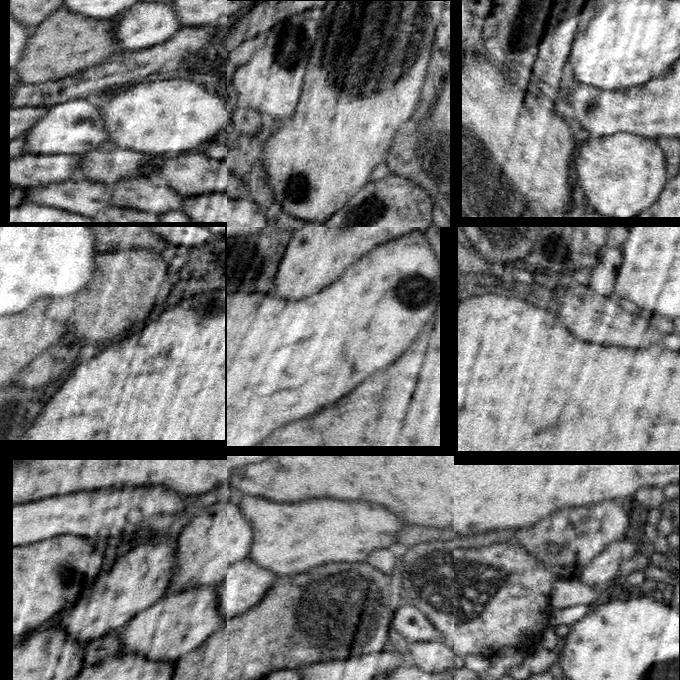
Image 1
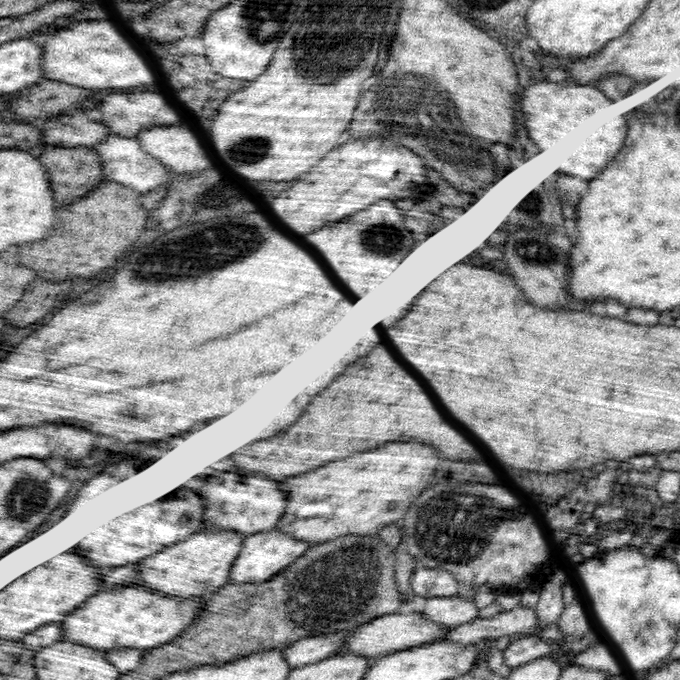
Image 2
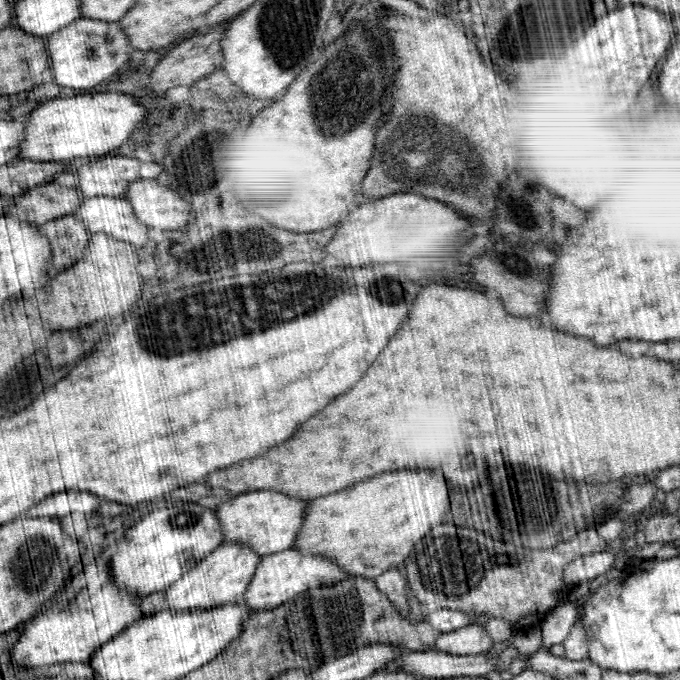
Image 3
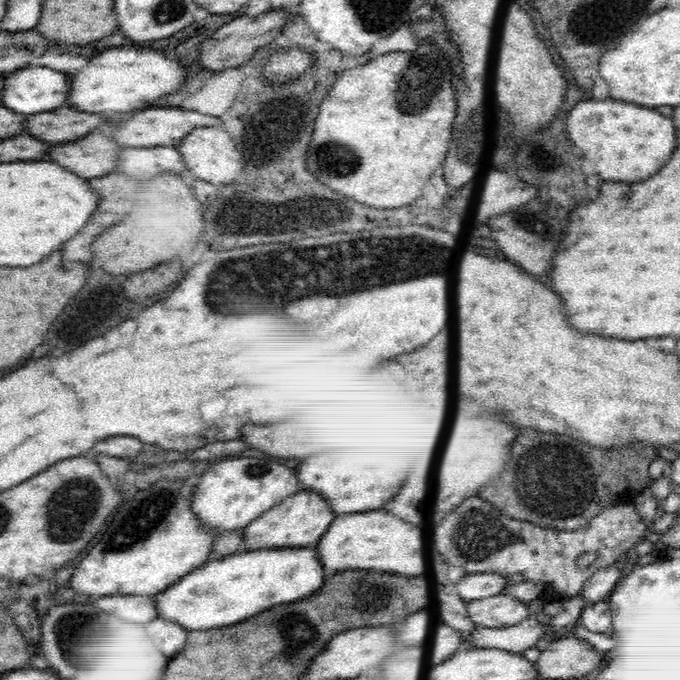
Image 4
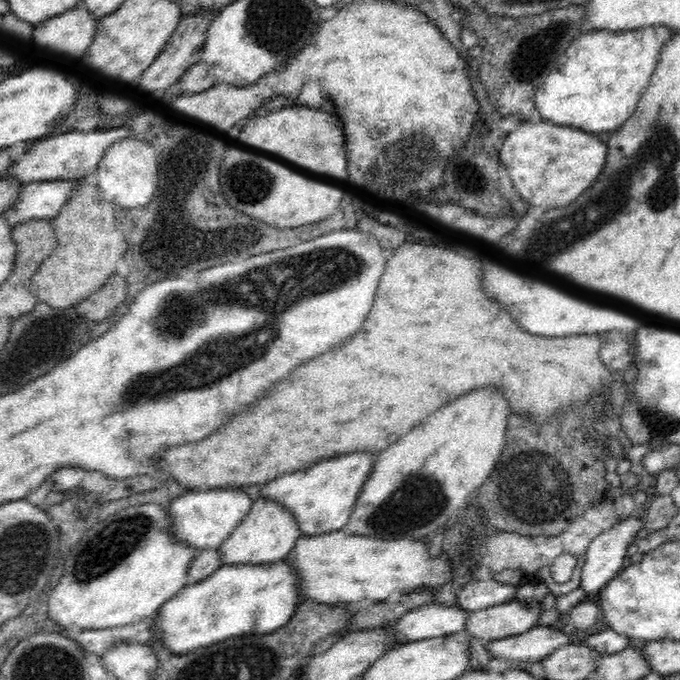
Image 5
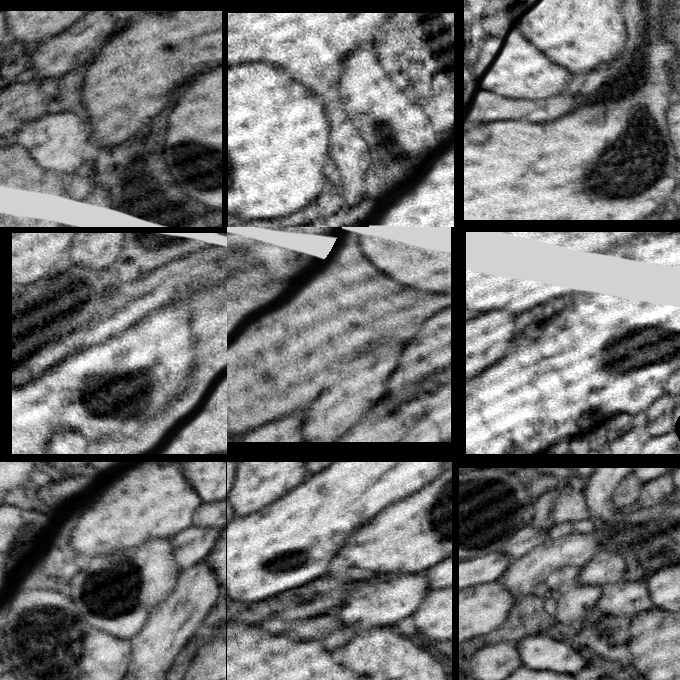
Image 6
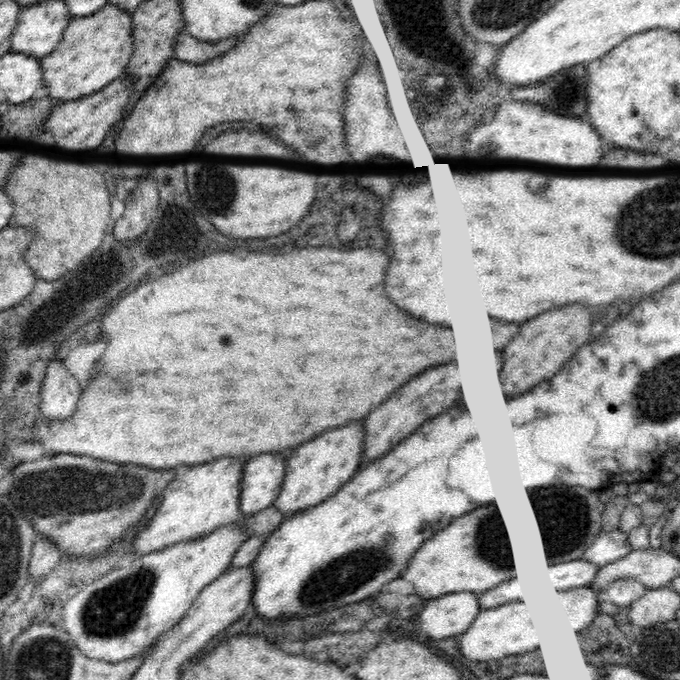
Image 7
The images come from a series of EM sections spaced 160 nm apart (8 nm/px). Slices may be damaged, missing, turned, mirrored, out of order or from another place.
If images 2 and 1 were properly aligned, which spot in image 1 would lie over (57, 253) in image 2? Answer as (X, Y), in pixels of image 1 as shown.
(77, 296)

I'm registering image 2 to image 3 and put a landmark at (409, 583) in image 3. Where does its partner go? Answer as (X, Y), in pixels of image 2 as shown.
(415, 542)

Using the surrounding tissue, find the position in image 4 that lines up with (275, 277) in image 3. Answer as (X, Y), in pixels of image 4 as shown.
(354, 245)

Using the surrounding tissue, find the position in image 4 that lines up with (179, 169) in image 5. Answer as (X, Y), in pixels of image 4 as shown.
(250, 146)

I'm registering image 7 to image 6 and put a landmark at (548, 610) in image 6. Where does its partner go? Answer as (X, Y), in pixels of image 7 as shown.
(607, 632)

